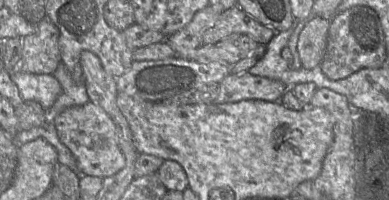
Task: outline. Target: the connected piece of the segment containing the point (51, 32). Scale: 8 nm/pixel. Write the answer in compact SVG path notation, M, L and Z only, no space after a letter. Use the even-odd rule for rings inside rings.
M46 16L33 33L23 37L18 69L28 73L52 74L61 63L59 29Z

